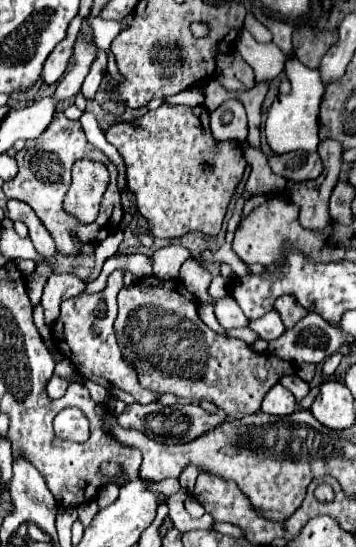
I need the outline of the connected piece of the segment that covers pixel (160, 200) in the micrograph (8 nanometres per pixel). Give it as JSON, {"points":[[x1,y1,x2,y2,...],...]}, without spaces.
{"points":[[161,106,147,112,137,120,139,128,129,124,115,124,107,130,107,140,119,150,127,166,127,186,137,196,137,210,149,224,149,234,155,238,179,238,191,230,197,230,205,236,217,236,229,206,229,200,245,172,245,156,237,142,215,144,209,124,207,110,203,106]]}

